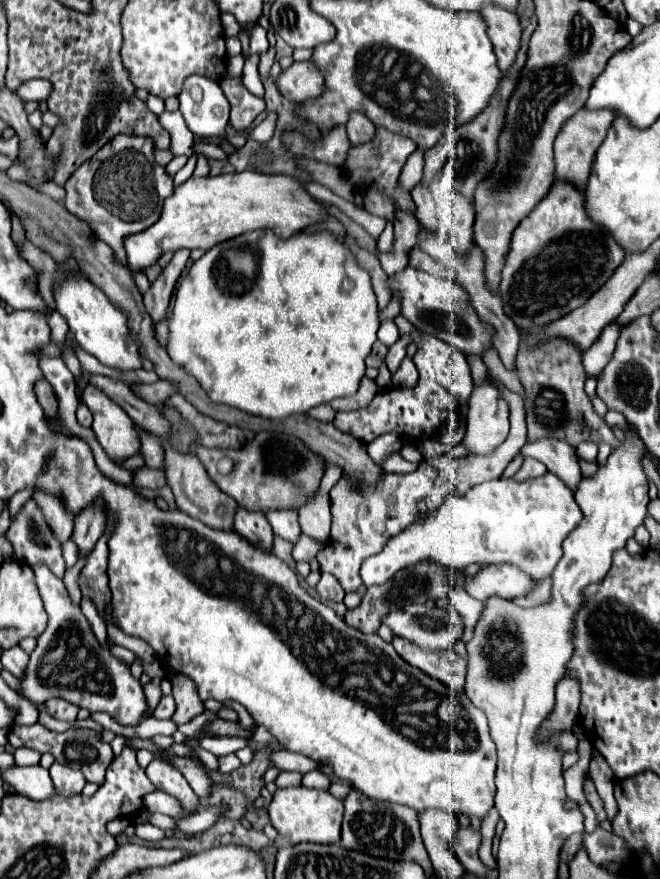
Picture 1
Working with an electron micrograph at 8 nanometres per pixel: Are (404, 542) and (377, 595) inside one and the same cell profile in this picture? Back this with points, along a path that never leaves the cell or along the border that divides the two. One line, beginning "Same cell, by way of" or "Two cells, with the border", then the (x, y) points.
Two cells, with the border (364, 587), (382, 585), (387, 581), (390, 582), (394, 574), (427, 559), (452, 570), (462, 569)

